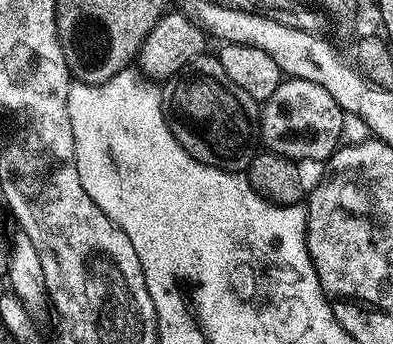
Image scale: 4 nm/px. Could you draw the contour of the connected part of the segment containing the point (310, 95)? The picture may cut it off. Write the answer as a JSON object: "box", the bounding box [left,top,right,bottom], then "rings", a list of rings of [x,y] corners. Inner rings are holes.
{"box":[260,78,348,164],"rings":[[[286,78],[278,85],[276,92],[272,92],[270,99],[261,103],[260,109],[262,142],[267,151],[295,160],[311,158],[322,164],[343,145],[342,129],[348,121],[347,115],[340,104],[332,100],[332,92],[320,88],[320,84],[299,78]]]}

